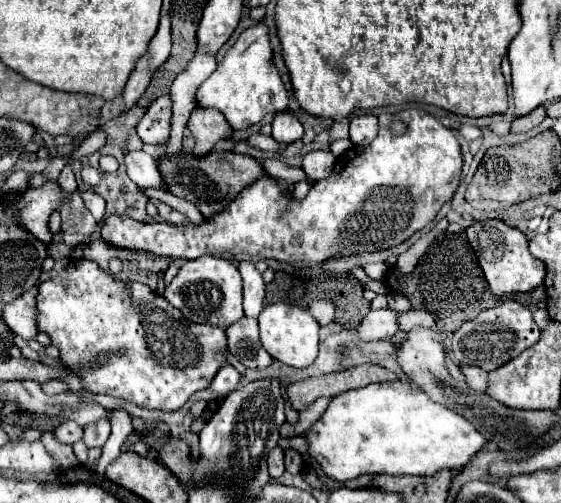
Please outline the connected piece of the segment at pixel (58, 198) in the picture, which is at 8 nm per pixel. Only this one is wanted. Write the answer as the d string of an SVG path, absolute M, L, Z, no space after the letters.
M46 183L44 187L28 189L16 203L18 225L48 245L52 241L48 219L52 211L60 209L60 205L68 199L70 197L62 197L58 183Z

